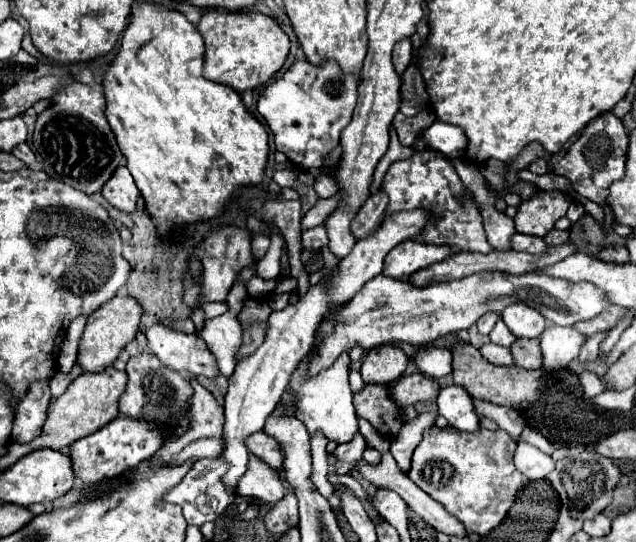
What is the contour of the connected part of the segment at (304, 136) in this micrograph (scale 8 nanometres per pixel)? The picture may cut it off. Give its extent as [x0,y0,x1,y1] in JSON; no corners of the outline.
[257,61,359,169]

